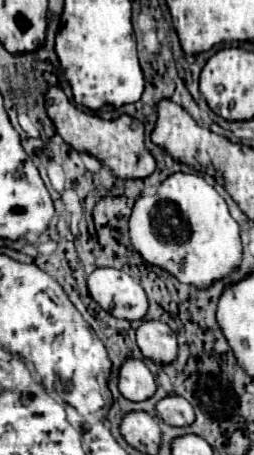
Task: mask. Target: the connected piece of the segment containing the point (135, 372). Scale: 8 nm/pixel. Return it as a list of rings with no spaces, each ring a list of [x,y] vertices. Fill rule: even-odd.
[[[127,359],[119,373],[119,391],[129,401],[145,401],[155,393],[155,377],[139,359]]]

